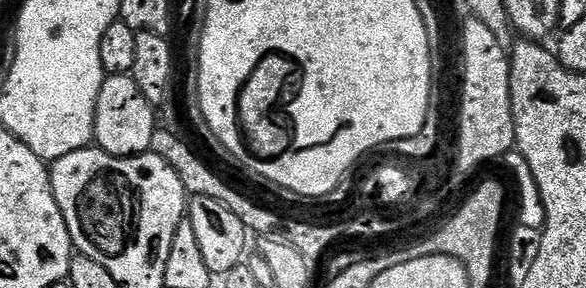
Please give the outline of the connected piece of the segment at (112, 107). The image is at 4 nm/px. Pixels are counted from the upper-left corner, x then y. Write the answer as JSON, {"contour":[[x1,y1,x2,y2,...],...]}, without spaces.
{"contour":[[108,74,101,84,95,109,94,141,98,149,118,158,131,158,135,154,145,154,151,149,155,122,156,107,137,88,134,78,128,74]]}

